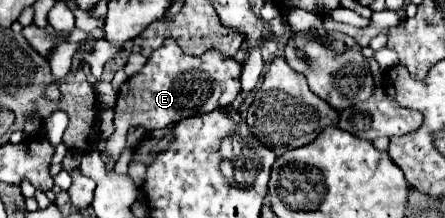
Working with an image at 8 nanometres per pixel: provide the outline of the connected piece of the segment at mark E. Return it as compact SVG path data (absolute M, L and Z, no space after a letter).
M171 40L165 42L159 50L153 52L143 70L131 76L119 90L113 118L115 130L105 140L105 150L101 152L105 170L111 172L121 152L125 150L125 138L129 128L133 126L145 126L147 130L167 128L193 114L207 114L219 108L227 108L241 92L239 74L241 64L235 62L233 58L221 56L219 50L209 50L201 58L195 58L183 54L175 42Z

